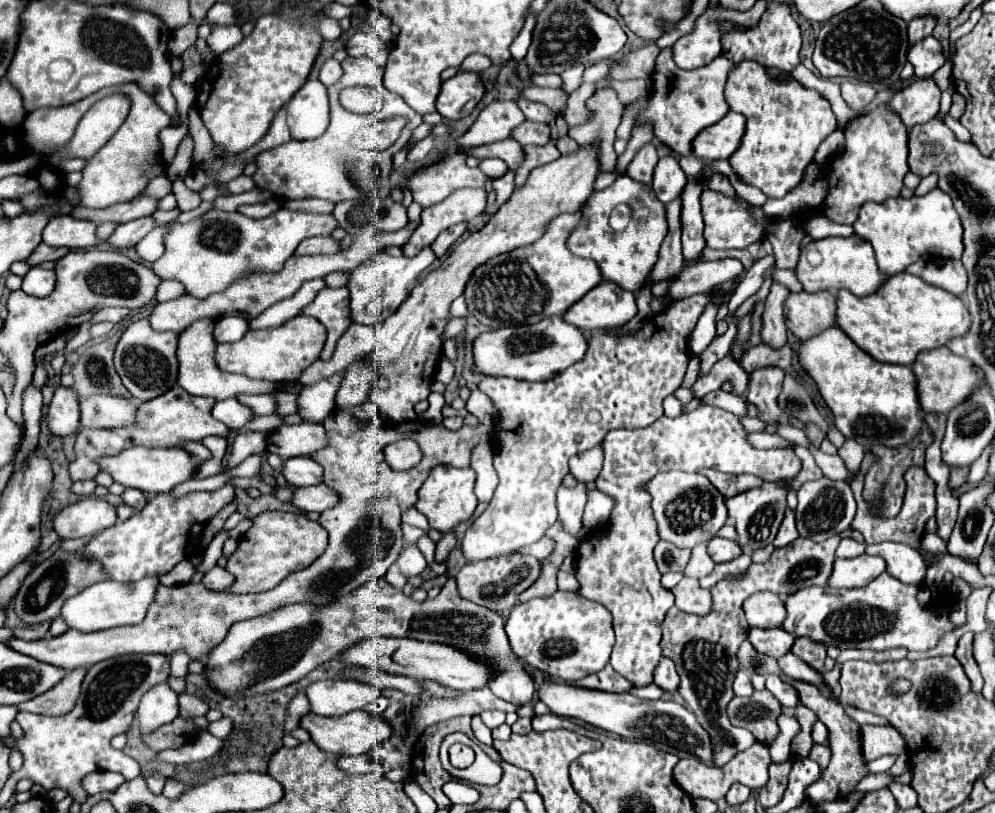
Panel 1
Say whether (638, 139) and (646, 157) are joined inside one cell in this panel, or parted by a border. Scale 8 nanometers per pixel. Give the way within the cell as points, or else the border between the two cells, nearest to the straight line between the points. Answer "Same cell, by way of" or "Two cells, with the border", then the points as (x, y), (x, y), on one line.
Two cells, with the border (625, 173), (627, 166), (630, 164), (630, 161), (632, 161), (632, 159), (634, 158), (634, 155), (644, 145), (647, 145), (648, 143), (652, 142)

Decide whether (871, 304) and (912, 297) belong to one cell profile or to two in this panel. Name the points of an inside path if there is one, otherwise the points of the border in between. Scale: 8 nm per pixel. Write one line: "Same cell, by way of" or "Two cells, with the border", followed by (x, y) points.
Same cell, by way of (896, 323), (901, 315)

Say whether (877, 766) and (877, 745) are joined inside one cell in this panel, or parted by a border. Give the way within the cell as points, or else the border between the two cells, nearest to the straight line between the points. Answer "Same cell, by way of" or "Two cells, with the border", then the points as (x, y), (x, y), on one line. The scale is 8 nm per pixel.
Two cells, with the border (867, 762), (873, 761), (874, 759), (879, 759), (884, 755), (897, 756)

